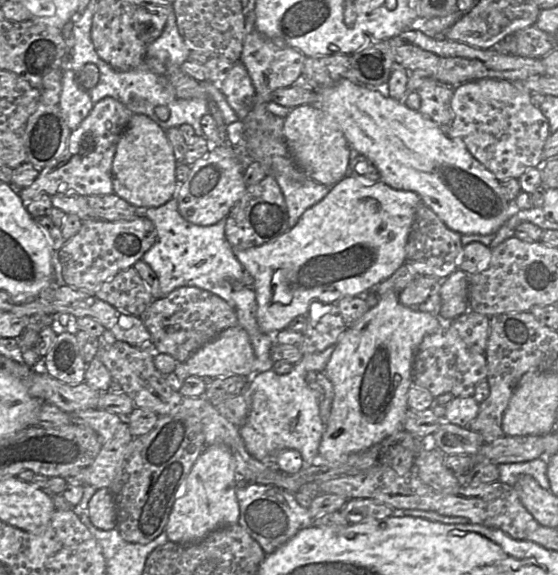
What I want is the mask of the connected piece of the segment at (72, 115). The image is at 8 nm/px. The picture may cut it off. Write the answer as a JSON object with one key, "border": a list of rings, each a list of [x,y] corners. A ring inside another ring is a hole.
{"border":[[[71,69],[63,71],[59,108],[71,131],[78,128],[92,110],[93,105],[88,91],[79,85],[77,74]]]}

